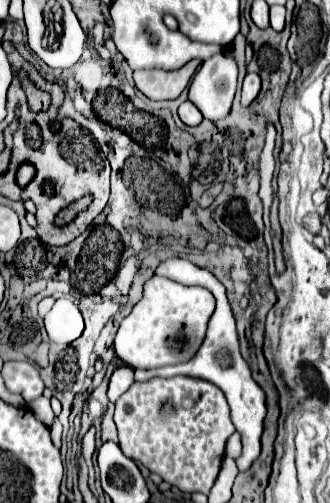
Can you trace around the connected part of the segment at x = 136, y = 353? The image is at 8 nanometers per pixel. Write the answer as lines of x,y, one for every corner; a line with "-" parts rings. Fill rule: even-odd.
154,274
144,284
142,300
132,308
118,328
114,340
116,356
130,368
156,368
190,360
204,340
214,304
216,300
206,288
184,286

